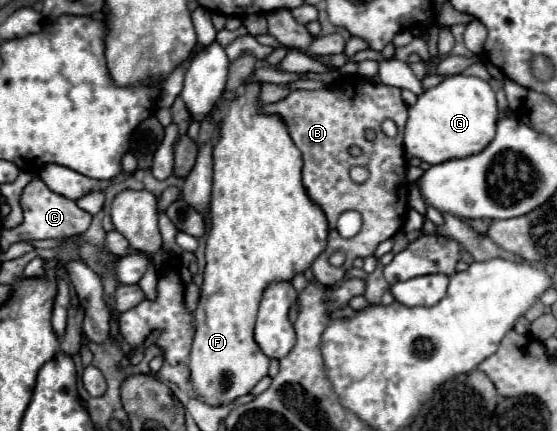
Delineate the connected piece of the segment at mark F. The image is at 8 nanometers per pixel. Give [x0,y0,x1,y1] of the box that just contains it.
[189,78,327,404]

